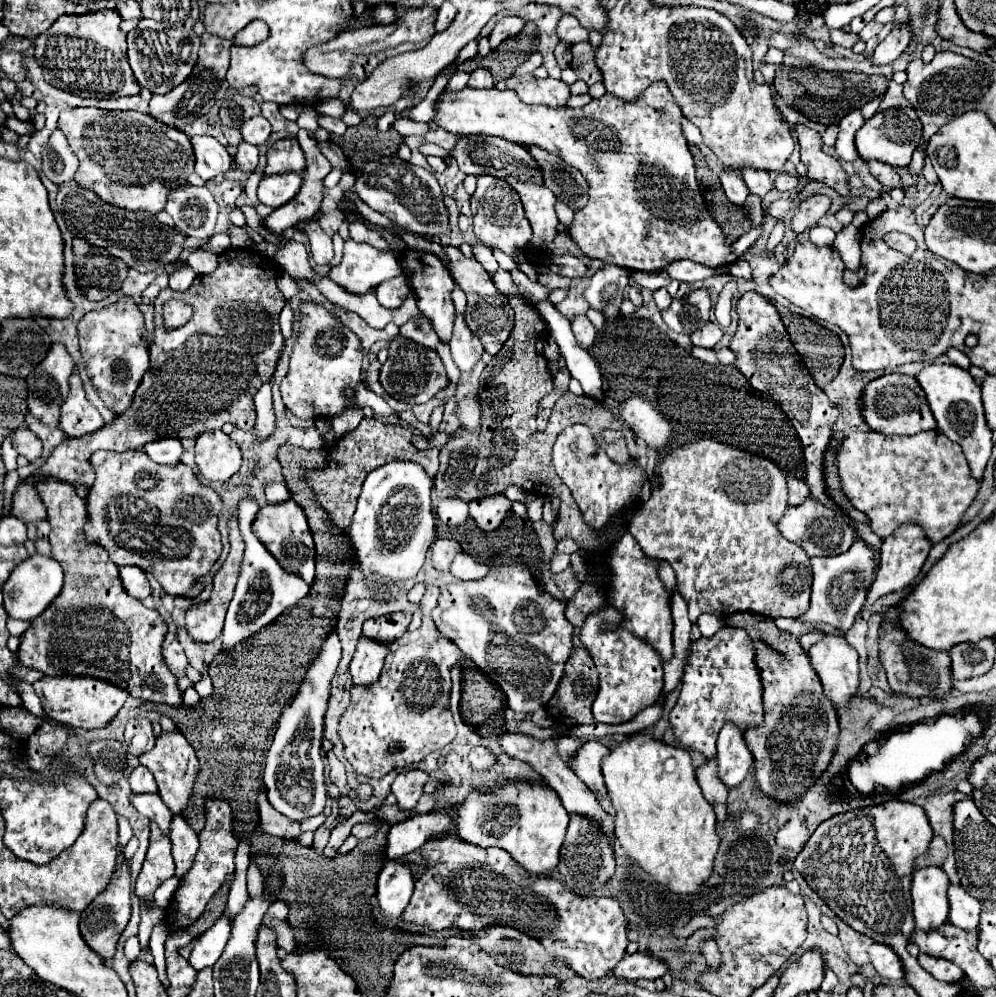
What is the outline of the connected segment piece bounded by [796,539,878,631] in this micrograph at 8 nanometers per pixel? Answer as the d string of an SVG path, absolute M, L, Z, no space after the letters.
M862 539L854 541L854 545L844 553L836 557L812 557L812 595L810 595L810 607L804 615L800 615L796 621L808 625L808 623L826 623L840 631L848 631L856 619L856 615L862 609L866 591L870 589L874 581L874 571L878 567L876 563L876 551Z

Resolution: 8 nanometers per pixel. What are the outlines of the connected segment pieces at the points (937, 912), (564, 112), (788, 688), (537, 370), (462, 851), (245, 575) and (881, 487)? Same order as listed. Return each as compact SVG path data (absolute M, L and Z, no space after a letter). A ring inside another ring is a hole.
M922 867L912 875L912 903L916 927L938 929L948 919L950 879L942 867Z
M654 81L646 91L646 97L636 101L636 103L626 103L624 99L620 97L614 97L610 93L602 95L600 99L592 99L588 105L584 107L578 107L578 109L572 109L572 107L562 107L562 109L550 109L550 107L544 107L544 105L528 105L528 103L522 103L518 97L516 97L516 91L500 91L500 89L470 89L466 87L464 91L458 91L458 93L442 93L440 99L438 99L438 115L436 115L436 123L454 133L454 135L472 135L472 133L482 133L482 135L496 135L496 137L502 137L502 139L508 139L508 141L516 141L516 143L522 143L522 145L536 145L548 153L556 153L556 157L560 157L564 163L576 167L584 179L588 181L588 205L580 211L576 211L574 215L574 223L570 227L570 235L574 237L574 241L578 243L578 247L588 255L588 257L594 257L594 259L604 259L608 263L614 263L614 265L620 265L620 267L626 267L626 269L632 269L632 271L658 271L658 269L664 269L668 263L676 261L676 259L690 259L690 261L696 261L696 263L702 263L702 265L708 265L708 267L718 267L718 265L724 265L724 263L732 263L736 261L738 257L730 251L730 247L726 245L724 241L724 233L720 231L718 223L710 217L706 205L704 205L704 199L700 195L700 187L698 187L698 181L696 181L696 165L694 165L694 159L692 153L690 153L690 147L688 147L688 141L684 137L684 131L682 131L682 111L680 107L676 107L676 101L672 101L672 93L668 89L668 85L664 85L664 81ZM594 119L602 121L606 127L594 127Z
M732 613L726 625L746 629L752 637L756 645L756 665L764 683L764 725L750 727L744 733L754 757L756 785L774 801L792 803L828 769L840 735L838 715L824 699L820 679L794 635L780 631L774 621L756 613Z
M508 297L508 301L516 313L514 329L508 341L504 343L504 347L500 349L500 353L492 357L492 361L486 365L486 369L480 375L482 431L476 435L464 429L456 429L448 437L448 443L440 451L440 469L434 477L436 495L438 499L458 497L470 503L490 495L502 495L506 487L516 485L528 493L536 493L542 497L558 497L562 501L562 507L554 527L556 541L570 537L586 553L590 555L602 553L608 545L616 543L622 533L626 533L626 527L632 519L634 509L628 509L626 513L618 515L616 523L608 523L600 533L592 529L584 521L580 507L576 505L568 487L554 471L552 445L564 427L572 423L582 423L592 429L595 439L614 463L628 463L632 457L628 453L624 437L620 437L618 441L611 444L607 444L602 438L603 430L620 431L622 423L604 407L602 401L596 401L586 395L576 397L568 391L566 395L562 395L562 399L556 401L554 413L550 415L546 431L536 433L536 413L538 413L540 399L552 391L552 375L548 371L548 363L542 353L546 329L538 311L532 305L514 297Z
M456 831L442 837L430 837L420 849L426 859L426 871L414 883L414 895L410 905L404 909L402 917L408 923L424 925L432 931L442 929L462 929L476 931L488 925L512 925L530 937L536 937L554 959L562 959L576 975L584 979L600 979L616 967L616 963L626 953L626 917L614 899L606 897L578 897L562 887L560 881L550 877L532 877L522 867L518 867L512 857L500 847L480 847L462 841Z
M246 497L240 503L240 511L238 511L238 525L246 543L246 553L244 553L240 577L236 583L236 593L226 613L226 623L222 631L222 647L220 647L222 653L230 653L236 645L244 643L248 637L254 637L260 629L268 627L268 623L276 621L284 611L292 609L310 591L310 587L298 575L286 573L278 565L278 561L274 561L274 557L268 553L262 541L256 535L252 535L252 521L256 513L258 513L258 505L254 503L252 497Z
M936 429L916 435L884 435L876 431L850 433L838 449L838 469L844 495L856 509L868 515L870 527L880 539L890 537L900 525L914 523L924 529L930 543L942 541L958 527L964 511L970 507L980 489L980 483L970 475L960 445Z

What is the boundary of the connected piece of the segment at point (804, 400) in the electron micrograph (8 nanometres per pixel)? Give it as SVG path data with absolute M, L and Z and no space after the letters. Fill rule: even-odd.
M748 291L738 299L736 311L738 311L738 329L730 341L730 351L736 355L734 365L738 367L740 373L744 373L744 377L756 391L766 395L770 393L770 397L782 407L782 411L788 415L790 423L794 425L804 447L806 483L810 487L812 497L816 497L816 501L820 501L822 505L840 511L842 517L848 521L848 525L854 525L854 521L828 495L824 479L824 453L832 441L832 425L838 419L836 405L826 397L822 389L816 387L812 375L804 367L804 361L796 353L788 337L788 331L784 329L778 309L770 299L766 299L756 291Z

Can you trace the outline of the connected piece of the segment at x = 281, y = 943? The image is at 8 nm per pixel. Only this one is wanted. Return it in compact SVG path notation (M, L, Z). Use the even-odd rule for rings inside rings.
M266 915L264 917L264 923L268 927L274 927L276 929L276 933L278 933L278 947L286 949L288 953L296 953L300 949L298 941L296 941L296 935L294 935L294 929L286 921L276 921L276 919L270 919Z

